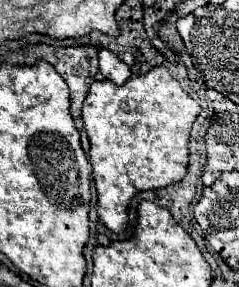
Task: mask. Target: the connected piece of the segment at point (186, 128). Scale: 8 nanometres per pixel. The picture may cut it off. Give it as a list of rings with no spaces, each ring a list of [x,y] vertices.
[[[153,68],[145,76],[131,76],[123,86],[95,80],[83,104],[83,124],[91,140],[89,158],[97,188],[97,212],[115,234],[129,224],[129,204],[137,192],[177,184],[187,174],[189,134],[201,106],[189,98],[167,68]]]

